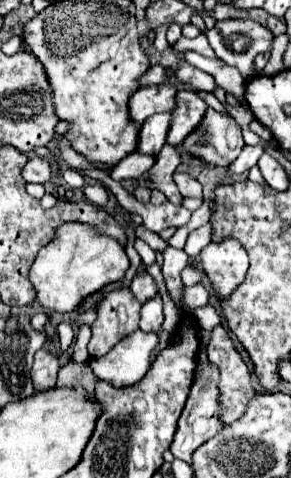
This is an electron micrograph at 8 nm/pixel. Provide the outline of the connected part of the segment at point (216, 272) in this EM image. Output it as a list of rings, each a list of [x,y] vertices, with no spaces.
[[[233,237],[209,243],[201,251],[199,261],[203,265],[203,271],[211,279],[217,297],[227,297],[229,293],[233,293],[233,289],[241,283],[241,279],[245,279],[245,273],[249,269],[249,257],[243,245]]]

